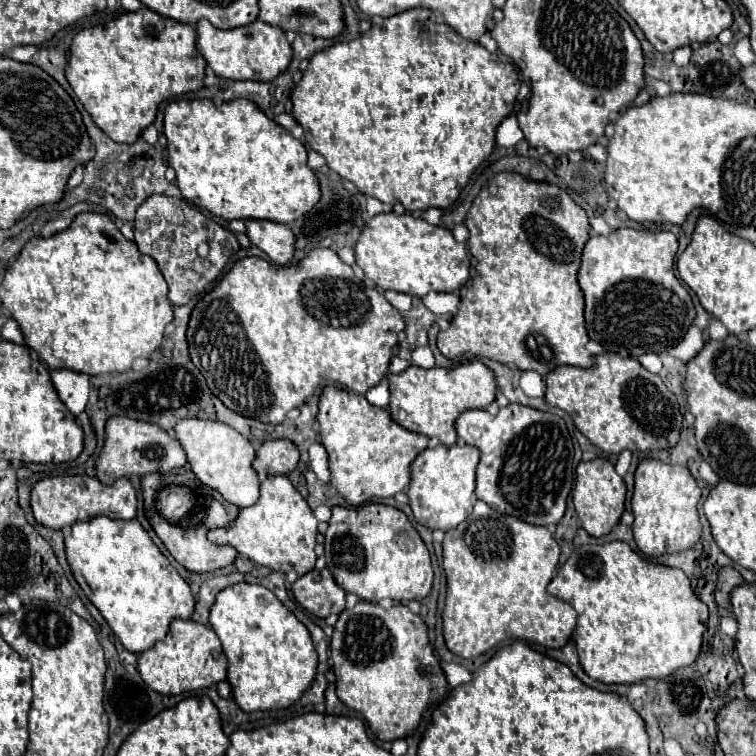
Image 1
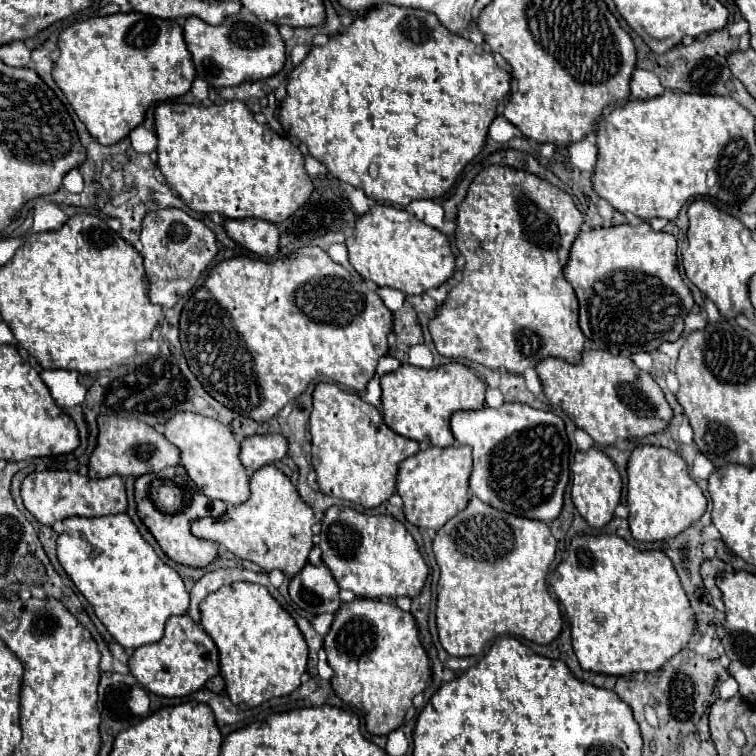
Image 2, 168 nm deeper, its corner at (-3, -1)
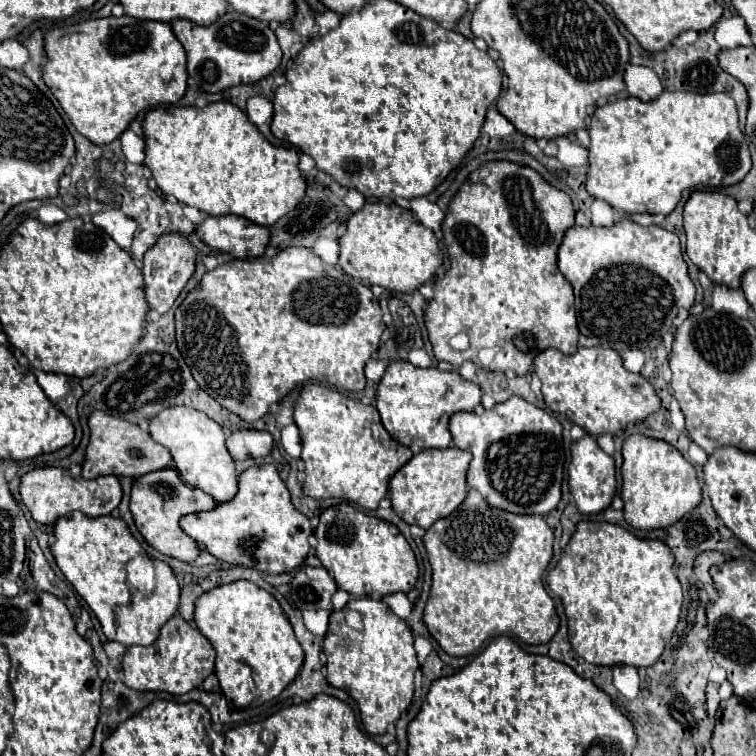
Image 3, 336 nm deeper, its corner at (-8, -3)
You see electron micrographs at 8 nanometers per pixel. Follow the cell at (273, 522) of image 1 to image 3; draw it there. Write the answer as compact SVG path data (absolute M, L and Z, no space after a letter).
M272 464L250 466L238 476L238 494L232 500L216 504L210 512L188 514L178 524L218 560L268 574L292 572L302 566L310 550L308 536L314 532L310 520L292 506L288 488Z

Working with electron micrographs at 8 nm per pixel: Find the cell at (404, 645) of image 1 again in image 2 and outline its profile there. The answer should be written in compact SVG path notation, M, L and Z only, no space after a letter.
M357 598L349 604L343 604L339 612L335 614L329 634L325 636L325 652L327 652L329 666L333 668L331 686L335 694L343 702L363 712L367 732L375 736L387 736L403 724L407 710L413 706L413 698L425 692L425 688L431 682L431 674L433 674L431 660L419 640L415 618L409 612L397 608L393 602Z

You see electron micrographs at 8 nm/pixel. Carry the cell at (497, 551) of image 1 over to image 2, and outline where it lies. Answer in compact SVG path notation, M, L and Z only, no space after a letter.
M471 498L469 506L453 516L433 540L435 560L441 570L437 586L437 628L441 646L457 658L479 656L485 646L501 636L527 638L537 644L551 644L563 628L559 602L549 596L547 572L555 560L557 540L549 526L539 520L513 516L483 504L479 498Z

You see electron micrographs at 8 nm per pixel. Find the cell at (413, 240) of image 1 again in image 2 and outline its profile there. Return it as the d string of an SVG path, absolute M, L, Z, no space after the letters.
M375 204L367 214L363 214L353 230L353 236L347 238L345 244L349 250L351 266L365 280L371 280L377 286L389 286L389 288L401 290L405 294L423 294L429 288L437 288L445 284L455 274L455 254L453 254L449 238L443 232L417 220L407 210L395 210L389 204Z

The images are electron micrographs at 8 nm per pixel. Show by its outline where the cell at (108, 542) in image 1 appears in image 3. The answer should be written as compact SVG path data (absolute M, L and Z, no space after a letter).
M72 512L54 524L52 534L54 534L54 542L50 544L50 552L56 560L56 566L60 568L64 578L74 586L74 590L84 598L90 610L96 614L98 622L102 624L104 636L124 646L152 644L158 638L160 626L178 612L180 586L170 566L166 562L148 558L140 542L134 540L134 536L130 534L124 520L114 514L90 518L86 514Z

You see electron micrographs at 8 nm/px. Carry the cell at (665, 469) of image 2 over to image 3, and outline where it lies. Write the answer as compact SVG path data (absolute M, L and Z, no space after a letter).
M630 434L624 440L622 456L620 498L624 500L624 520L630 526L638 530L666 528L700 504L702 488L696 470L672 444L642 434Z

